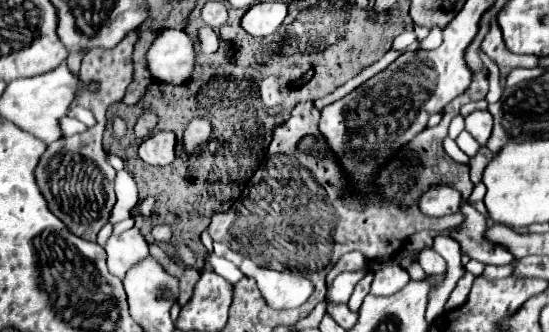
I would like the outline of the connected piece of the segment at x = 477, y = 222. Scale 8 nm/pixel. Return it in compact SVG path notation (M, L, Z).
M468 202L462 204L460 212L464 214L464 222L459 225L457 231L447 231L446 234L452 236L460 246L462 254L468 254L474 260L480 260L484 264L494 264L494 266L504 266L514 260L514 256L500 244L492 244L486 238L486 217L482 216L478 210L474 210Z

